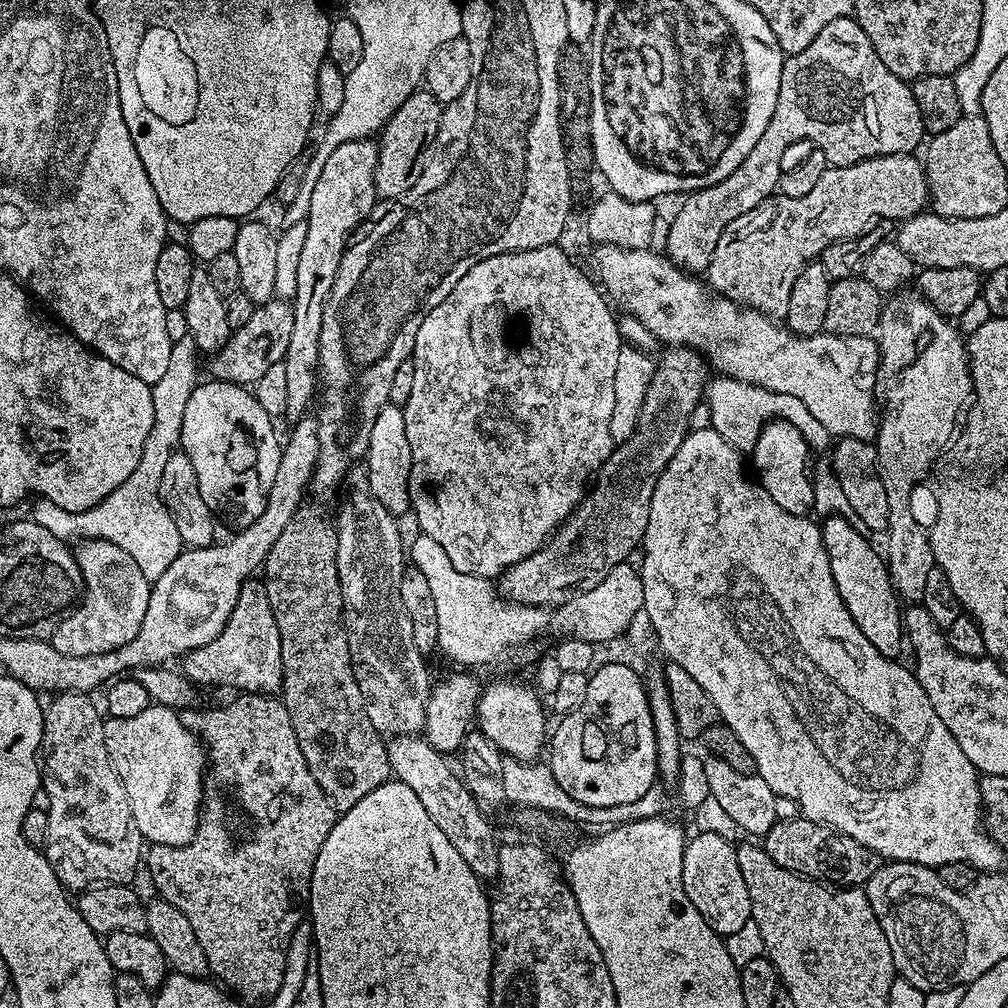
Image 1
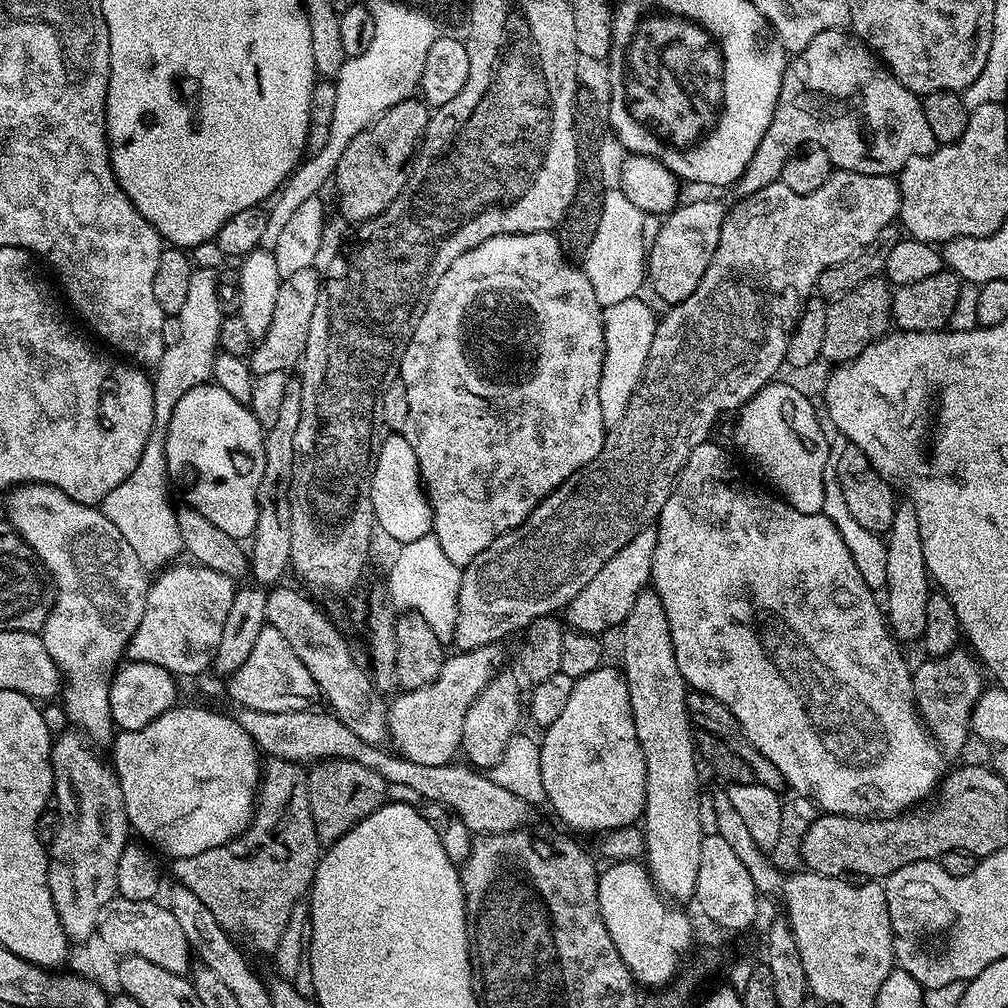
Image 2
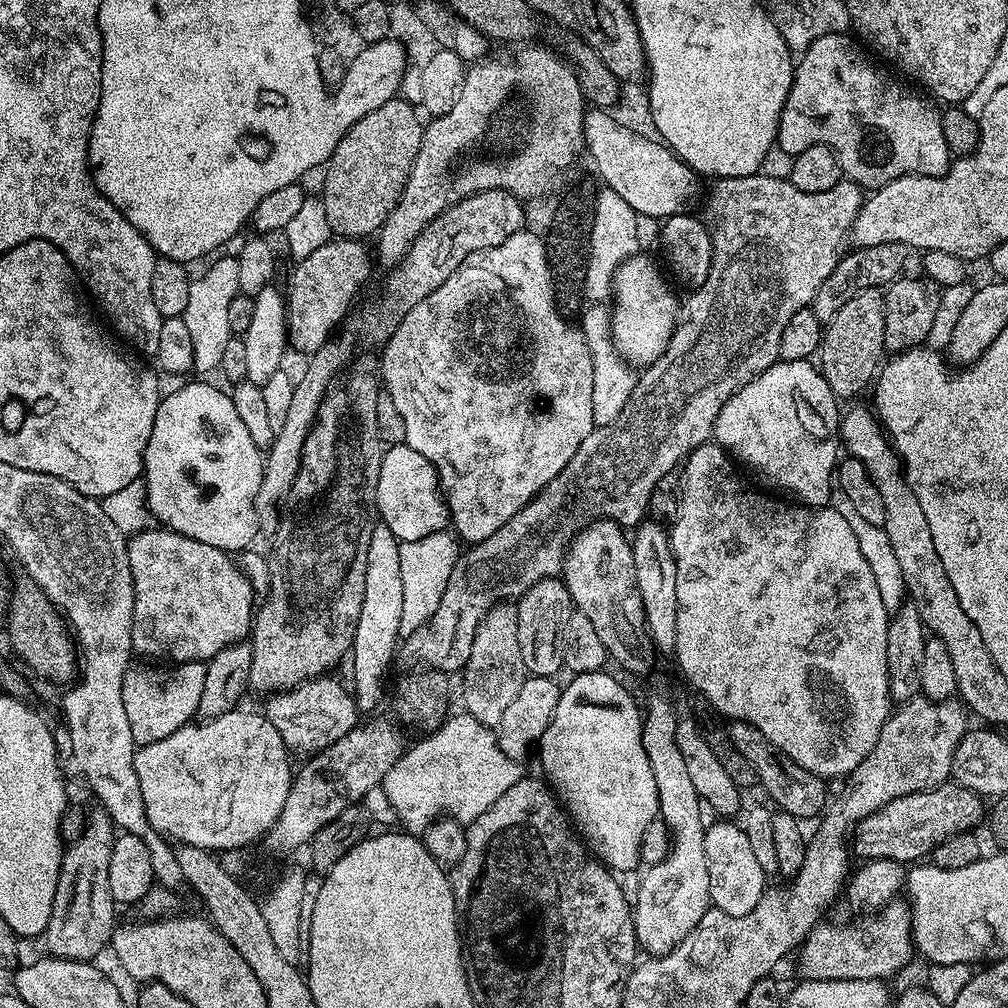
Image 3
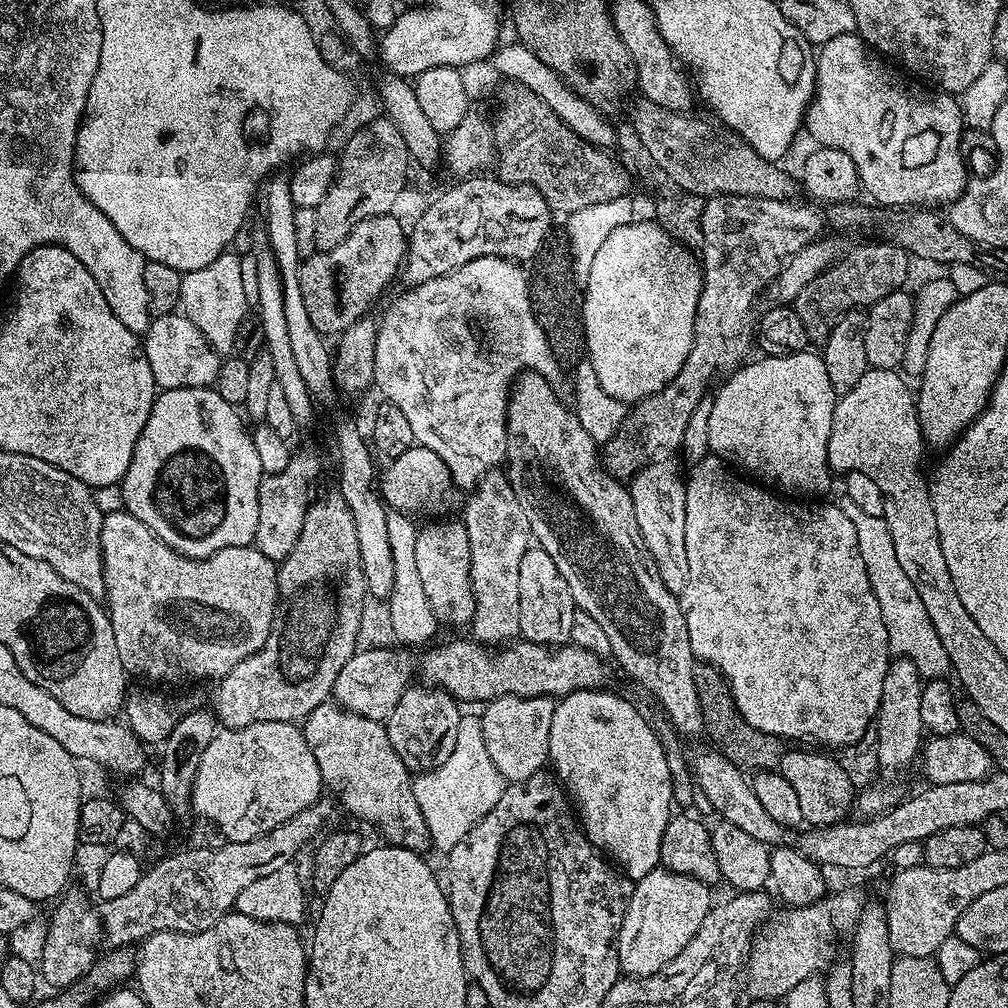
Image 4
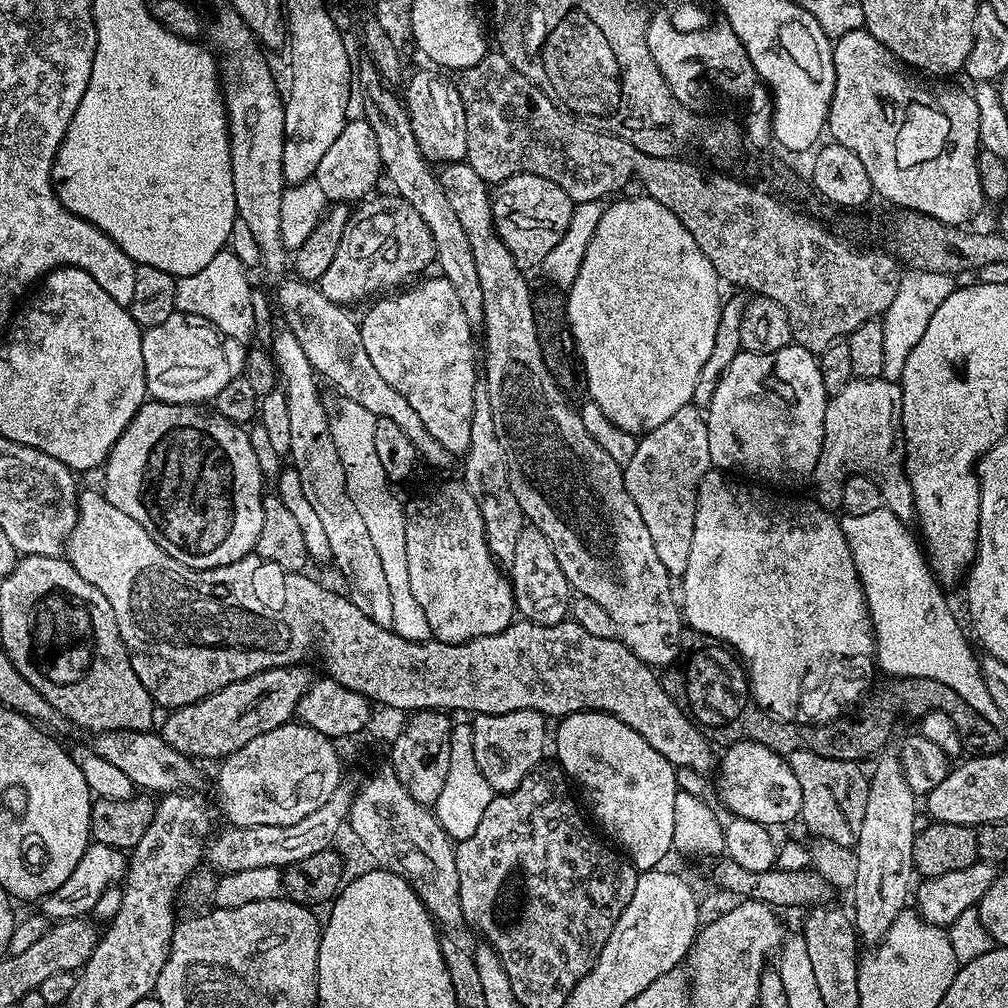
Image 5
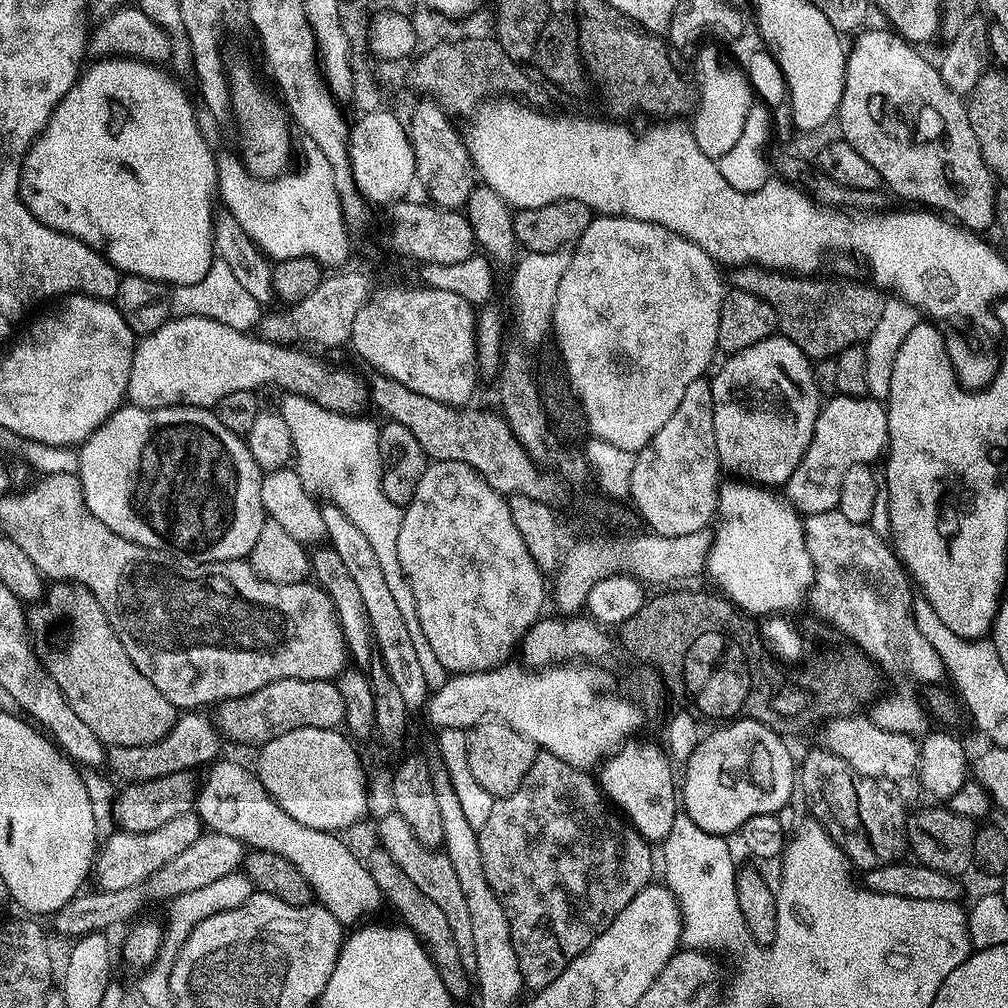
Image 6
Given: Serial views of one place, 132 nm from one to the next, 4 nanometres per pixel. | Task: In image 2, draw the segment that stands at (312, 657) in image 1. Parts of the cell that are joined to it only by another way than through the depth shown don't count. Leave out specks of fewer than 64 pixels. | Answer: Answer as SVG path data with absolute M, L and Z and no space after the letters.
M321 760L307 769L310 814L321 845L333 844L349 832L362 818L374 814L386 803L384 791L390 786L378 773L353 760Z

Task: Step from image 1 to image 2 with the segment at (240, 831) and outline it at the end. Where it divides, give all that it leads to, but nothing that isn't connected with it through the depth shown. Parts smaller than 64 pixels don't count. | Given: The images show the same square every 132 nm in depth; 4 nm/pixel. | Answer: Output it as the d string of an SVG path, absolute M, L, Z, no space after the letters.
M269 759L263 765L260 786L256 794L256 806L248 829L227 840L222 846L214 846L202 854L178 856L171 861L175 883L206 902L206 910L218 918L218 922L233 937L245 936L256 952L275 953L278 942L288 925L295 904L301 903L300 895L312 887L316 866L320 862L322 845L314 830L314 818L310 814L308 774L301 765L289 760Z

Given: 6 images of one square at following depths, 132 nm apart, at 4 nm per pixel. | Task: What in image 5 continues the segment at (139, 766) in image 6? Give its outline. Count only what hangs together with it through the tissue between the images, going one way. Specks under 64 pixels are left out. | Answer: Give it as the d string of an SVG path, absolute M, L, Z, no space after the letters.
M289 666L286 668L267 668L264 672L254 674L250 678L242 678L206 698L181 708L173 708L167 713L164 725L158 728L158 735L174 750L189 758L201 756L204 760L219 761L229 756L234 750L246 746L258 734L266 734L266 730L274 730L278 726L289 723L296 716L296 707L308 689L312 687L313 673L307 672L304 666Z

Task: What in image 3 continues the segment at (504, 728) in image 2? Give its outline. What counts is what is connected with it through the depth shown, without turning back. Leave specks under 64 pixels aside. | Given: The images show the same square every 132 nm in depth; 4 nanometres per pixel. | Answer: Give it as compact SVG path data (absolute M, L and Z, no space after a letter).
M502 602L484 616L474 634L474 646L470 646L470 658L462 669L464 676L463 711L469 712L478 722L495 729L502 722L502 714L510 702L518 698L526 679L522 653L518 646L518 614L515 605Z

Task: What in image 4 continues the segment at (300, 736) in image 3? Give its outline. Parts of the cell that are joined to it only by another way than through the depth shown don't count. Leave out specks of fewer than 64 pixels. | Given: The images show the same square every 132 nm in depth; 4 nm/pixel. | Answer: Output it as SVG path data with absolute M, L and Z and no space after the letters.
M335 702L318 706L302 721L302 731L322 774L324 784L340 795L352 816L373 824L389 845L421 854L429 851L432 839L414 798L413 773L390 746L388 729L381 721L362 718Z

